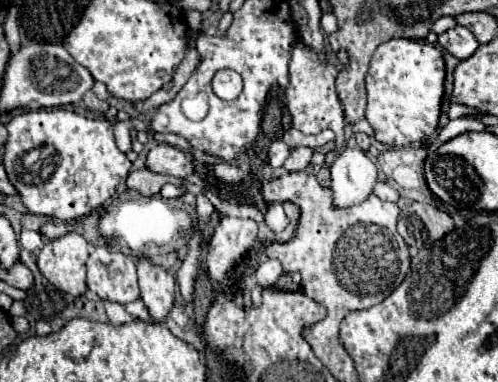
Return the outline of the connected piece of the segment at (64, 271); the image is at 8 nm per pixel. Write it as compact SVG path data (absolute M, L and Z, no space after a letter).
M68 233L48 241L36 263L42 275L60 291L80 297L86 293L88 241L78 233Z

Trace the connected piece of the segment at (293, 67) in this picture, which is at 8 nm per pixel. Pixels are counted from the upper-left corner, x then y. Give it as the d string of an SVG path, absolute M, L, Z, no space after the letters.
M298 45L292 51L292 59L290 59L290 87L284 93L284 99L288 103L288 111L292 115L292 123L294 127L308 135L308 133L320 133L322 129L332 129L336 133L337 148L336 151L342 151L344 142L344 113L340 107L340 99L334 87L338 69L334 63L326 61L320 63L318 55L306 47L306 45Z

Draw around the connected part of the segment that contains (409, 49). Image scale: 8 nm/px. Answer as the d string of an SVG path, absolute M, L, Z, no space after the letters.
M390 39L382 43L374 51L366 75L366 119L374 127L376 139L390 147L408 147L410 143L428 141L438 125L444 77L444 57L436 45L414 39Z

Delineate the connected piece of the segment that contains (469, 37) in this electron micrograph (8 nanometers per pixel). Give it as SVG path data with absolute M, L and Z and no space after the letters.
M456 25L454 29L438 35L438 45L458 59L468 59L478 49L476 37L462 25Z

